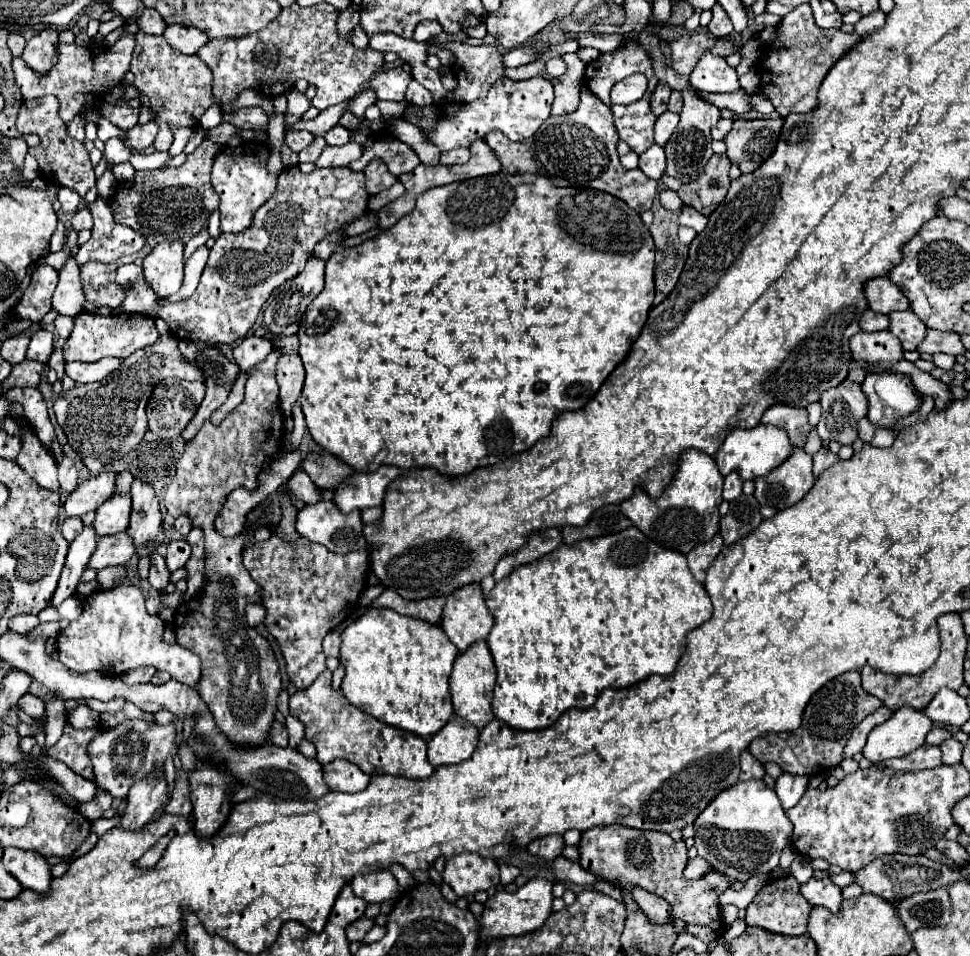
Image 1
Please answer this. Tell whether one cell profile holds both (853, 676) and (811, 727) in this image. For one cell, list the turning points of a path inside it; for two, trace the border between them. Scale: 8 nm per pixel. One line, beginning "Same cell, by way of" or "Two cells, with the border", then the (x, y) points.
Same cell, by way of (833, 708)

